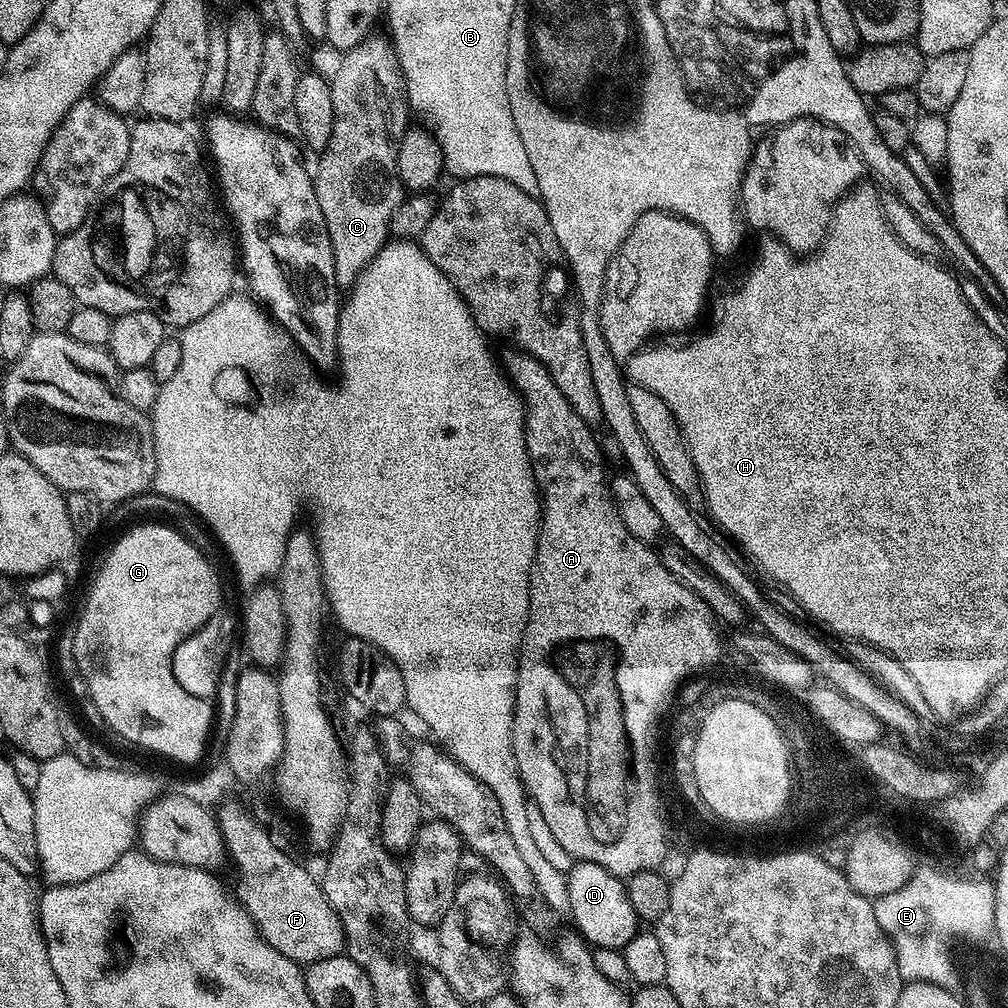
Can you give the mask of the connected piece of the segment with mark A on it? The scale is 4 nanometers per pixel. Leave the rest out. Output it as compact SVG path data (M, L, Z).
M508 350L505 356L502 356L502 368L506 373L509 380L516 386L516 391L520 394L520 399L524 402L526 409L524 414L524 437L526 438L526 446L528 447L528 457L532 463L532 473L536 479L537 485L540 490L540 498L542 501L542 511L540 514L540 533L536 539L536 553L534 554L534 562L532 563L532 575L528 578L528 625L524 628L524 637L520 643L520 651L518 653L518 667L516 670L516 706L512 709L512 752L516 755L516 772L519 779L522 781L527 795L538 806L538 810L542 810L542 818L546 818L547 824L550 826L550 831L554 833L554 838L558 838L558 843L566 849L566 854L570 854L573 861L579 862L585 860L591 864L597 864L602 866L606 870L610 870L610 874L621 878L627 878L638 874L642 870L656 870L659 869L662 862L662 854L665 853L664 840L660 840L660 820L656 820L656 808L652 808L652 788L648 788L648 764L644 764L644 752L638 752L638 746L636 742L632 740L632 736L628 734L628 726L632 730L632 734L640 734L642 728L646 728L648 724L648 702L652 702L650 696L654 696L654 700L661 704L666 705L669 700L669 693L672 691L672 687L675 681L678 681L680 674L684 672L684 662L682 662L682 642L698 642L700 640L700 630L704 628L710 628L710 624L718 624L715 616L712 615L712 611L706 606L706 602L702 602L702 598L698 598L698 594L694 594L684 583L678 579L674 574L670 574L670 570L666 570L666 566L660 561L657 549L641 542L638 538L634 538L634 534L630 534L630 530L626 530L626 526L622 522L622 518L618 514L616 509L616 502L612 499L612 493L609 485L606 483L606 476L604 480L604 469L606 469L606 463L603 457L600 455L600 445L593 438L593 429L586 422L582 422L582 418L578 418L578 414L568 405L566 398L562 394L562 390L558 390L558 386L554 382L554 378L550 378L550 374L538 361L533 359L532 356L519 350Z

